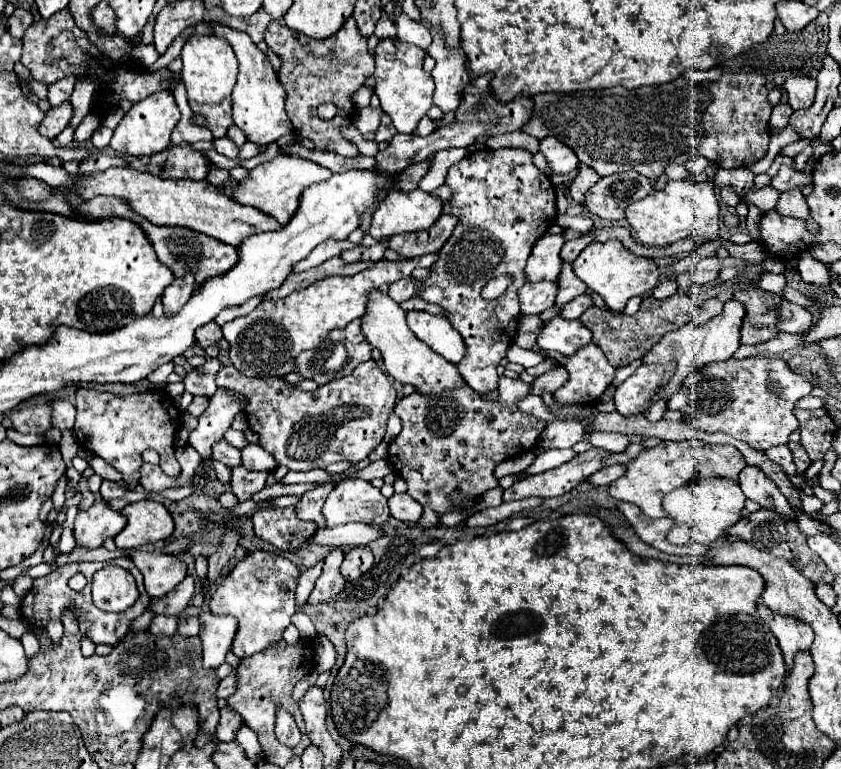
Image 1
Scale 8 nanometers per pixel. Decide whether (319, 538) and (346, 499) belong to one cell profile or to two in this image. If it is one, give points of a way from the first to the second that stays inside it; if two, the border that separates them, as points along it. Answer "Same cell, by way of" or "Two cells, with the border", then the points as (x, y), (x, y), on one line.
Two cells, with the border (325, 527), (335, 528), (347, 523), (362, 523), (374, 525), (375, 527), (380, 527)

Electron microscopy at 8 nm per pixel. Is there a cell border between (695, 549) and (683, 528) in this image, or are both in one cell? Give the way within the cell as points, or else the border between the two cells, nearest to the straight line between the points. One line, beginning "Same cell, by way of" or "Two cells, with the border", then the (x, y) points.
Two cells, with the border (666, 516), (674, 520), (674, 526), (667, 533), (668, 542), (678, 546), (688, 544), (691, 541), (699, 542), (701, 545), (709, 545)

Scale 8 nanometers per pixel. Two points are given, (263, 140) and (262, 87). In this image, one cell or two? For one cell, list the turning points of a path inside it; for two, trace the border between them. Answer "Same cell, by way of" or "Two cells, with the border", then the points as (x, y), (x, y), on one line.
Same cell, by way of (260, 107)

